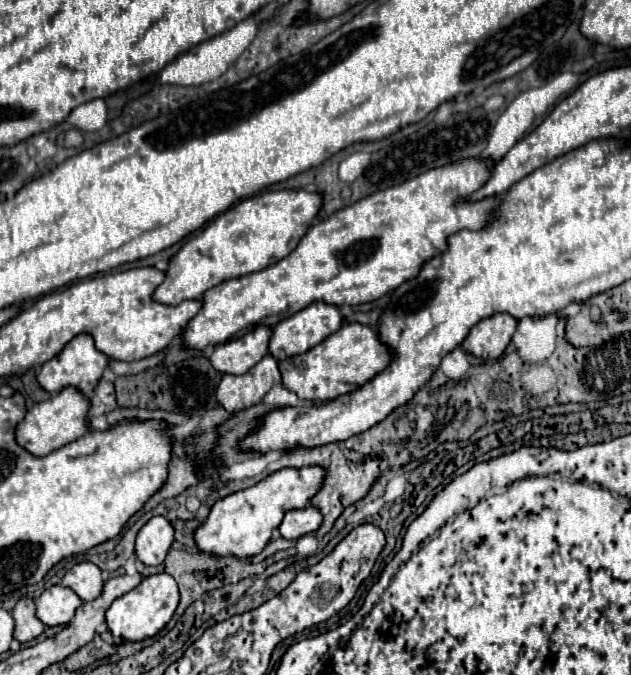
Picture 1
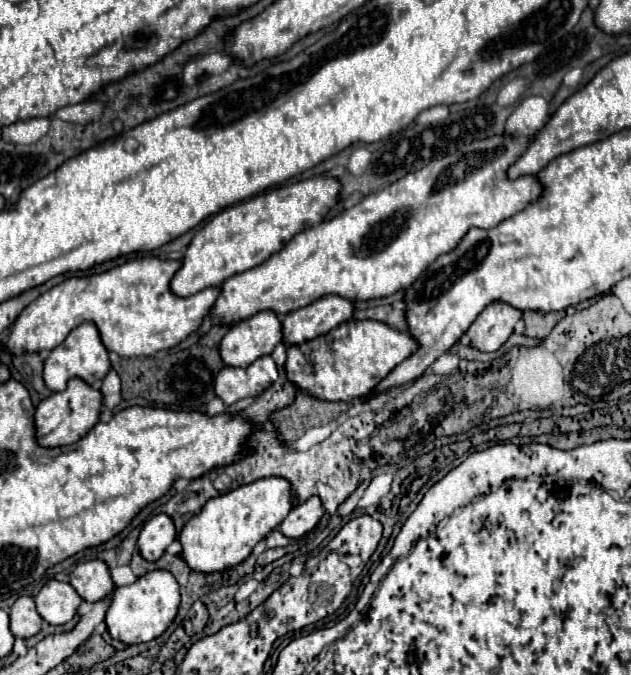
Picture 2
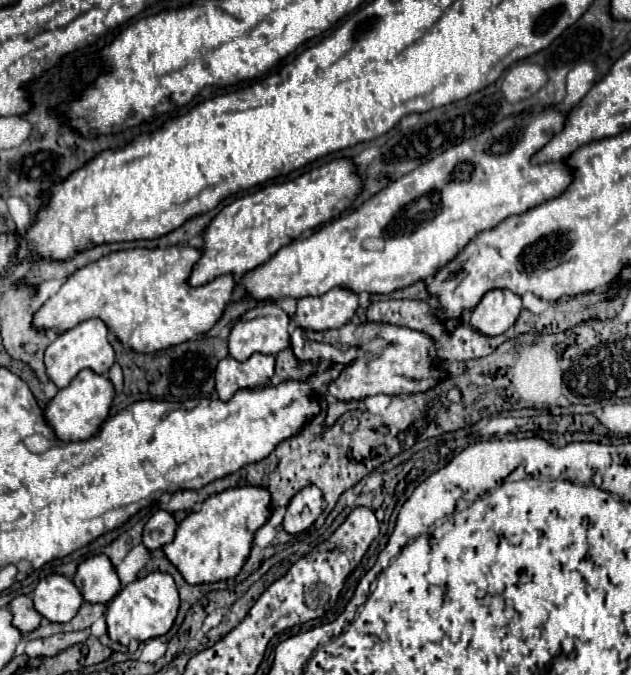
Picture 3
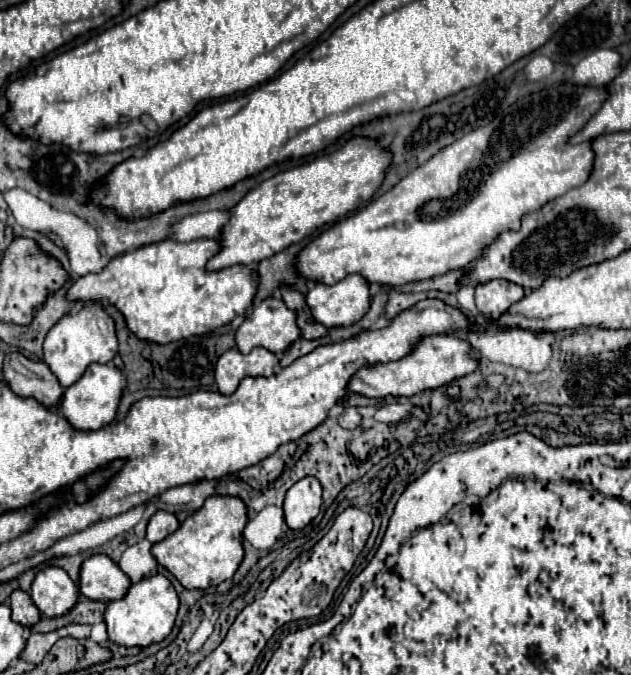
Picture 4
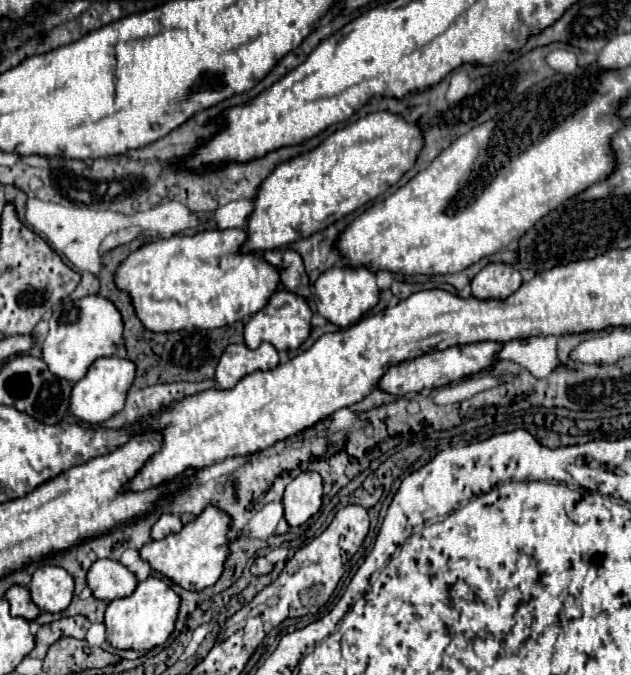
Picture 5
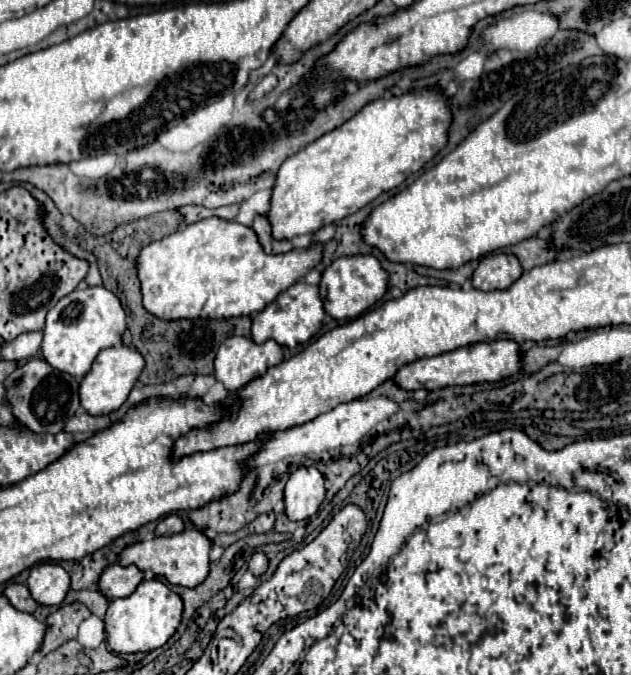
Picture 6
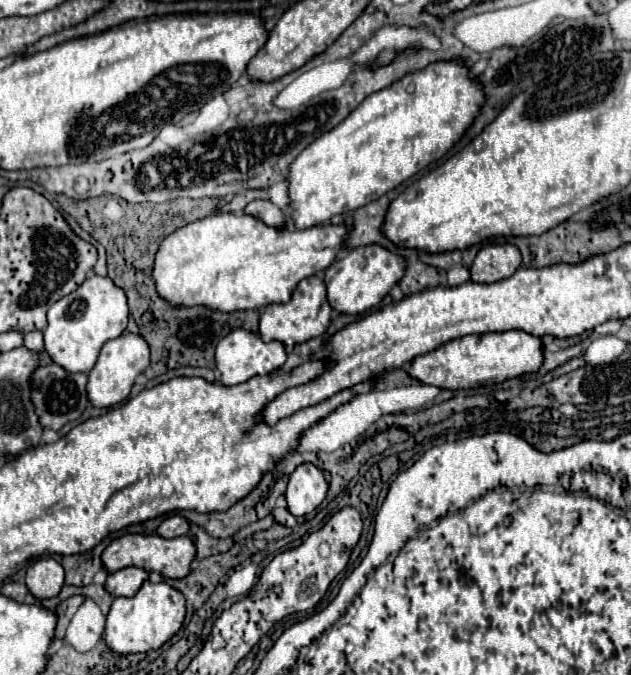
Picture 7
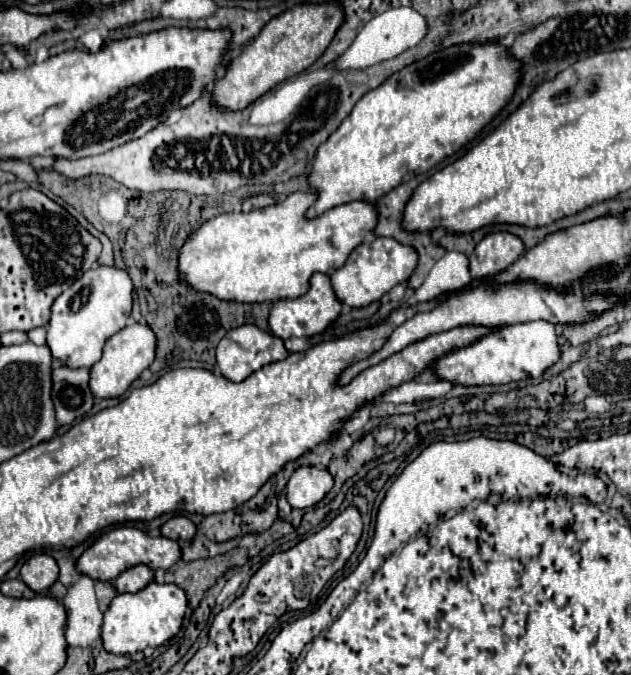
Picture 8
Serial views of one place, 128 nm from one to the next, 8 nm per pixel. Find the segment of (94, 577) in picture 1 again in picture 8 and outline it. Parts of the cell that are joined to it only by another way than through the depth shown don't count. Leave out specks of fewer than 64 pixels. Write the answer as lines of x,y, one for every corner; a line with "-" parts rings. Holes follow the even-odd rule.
138,564
138,566
132,566
128,570
124,570
116,580
114,580
114,588
118,592
140,592
142,588
146,588
150,582
154,580
154,572
144,566
144,564

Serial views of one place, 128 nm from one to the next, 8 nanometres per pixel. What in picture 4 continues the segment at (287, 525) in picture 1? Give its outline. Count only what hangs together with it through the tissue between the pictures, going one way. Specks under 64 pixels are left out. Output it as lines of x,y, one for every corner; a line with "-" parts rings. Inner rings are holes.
314,476
298,480
284,500
284,518
292,530
308,526
320,512
322,506
322,486

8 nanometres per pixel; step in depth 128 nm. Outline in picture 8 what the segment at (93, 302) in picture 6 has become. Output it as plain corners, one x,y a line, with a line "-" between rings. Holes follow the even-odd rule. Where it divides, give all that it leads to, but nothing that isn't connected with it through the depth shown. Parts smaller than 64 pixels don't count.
94,266
84,272
52,304
52,318
48,324
48,348
52,356
62,360
68,368
92,368
102,356
104,342
130,322
132,292
134,286
126,270

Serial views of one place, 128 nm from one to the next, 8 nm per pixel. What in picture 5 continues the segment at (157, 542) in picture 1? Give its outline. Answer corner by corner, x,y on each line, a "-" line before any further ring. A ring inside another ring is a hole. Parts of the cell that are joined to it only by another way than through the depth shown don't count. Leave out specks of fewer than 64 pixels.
162,514
158,518
158,522
152,526
152,538
154,540
160,540
168,534
174,534
174,532
180,532
182,530
182,522
178,516
174,514

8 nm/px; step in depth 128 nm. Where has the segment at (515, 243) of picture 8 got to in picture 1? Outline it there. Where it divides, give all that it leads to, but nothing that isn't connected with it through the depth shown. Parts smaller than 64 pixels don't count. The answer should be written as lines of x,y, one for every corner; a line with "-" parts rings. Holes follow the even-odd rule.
492,314
470,330
462,348
480,360
496,360
510,344
516,324
518,320
510,314

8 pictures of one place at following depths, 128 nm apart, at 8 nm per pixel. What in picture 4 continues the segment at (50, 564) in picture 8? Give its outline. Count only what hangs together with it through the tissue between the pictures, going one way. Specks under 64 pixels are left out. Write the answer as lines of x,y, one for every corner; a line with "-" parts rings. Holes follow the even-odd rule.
48,566
36,574
30,596
44,616
54,618
66,614
76,604
78,590
66,570

